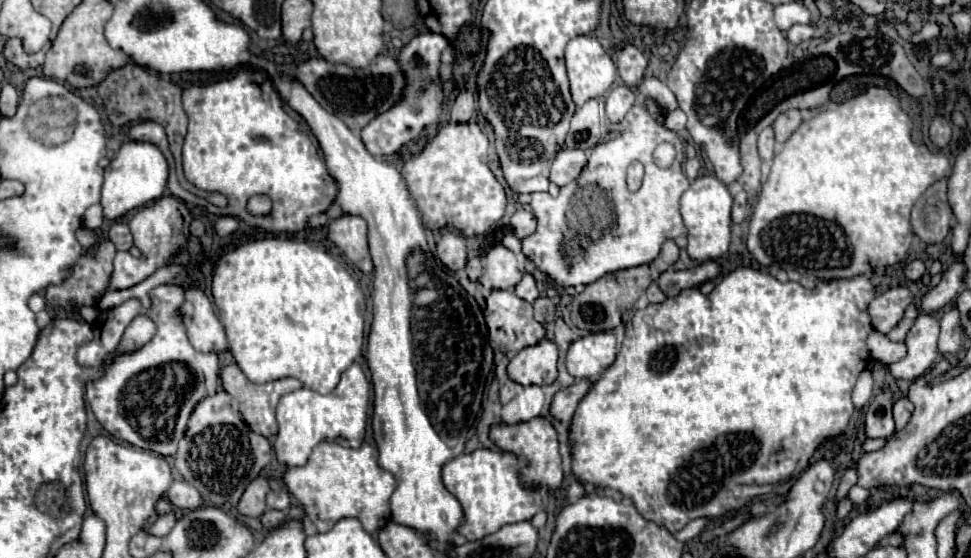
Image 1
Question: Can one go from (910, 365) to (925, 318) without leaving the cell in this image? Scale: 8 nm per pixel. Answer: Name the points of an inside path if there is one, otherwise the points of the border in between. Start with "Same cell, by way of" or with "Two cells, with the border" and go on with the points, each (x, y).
Same cell, by way of (918, 343)

